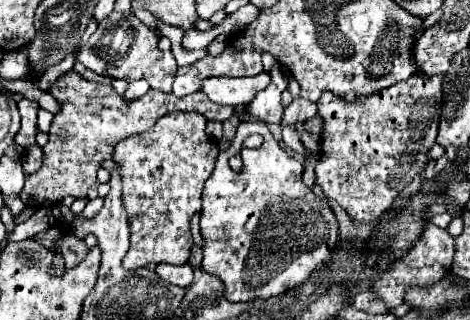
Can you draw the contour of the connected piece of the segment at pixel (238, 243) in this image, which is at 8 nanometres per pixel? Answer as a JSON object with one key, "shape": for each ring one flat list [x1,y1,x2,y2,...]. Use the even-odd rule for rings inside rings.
{"shape":[[241,121,237,127,237,135,231,141,231,147,221,151,215,163,211,177,203,189,203,209,201,209,201,237,203,237,203,263,201,267,219,277,223,281,225,299,239,301,255,301,277,297,311,277,311,273,325,263,333,249,337,247,339,225,333,209,321,197,317,197,303,181,301,181,303,165,299,159,287,155,265,123,259,121],[259,133,263,135,263,145,259,149,243,147,243,141],[239,155,243,161,243,169,237,173,229,167,229,157]]}

